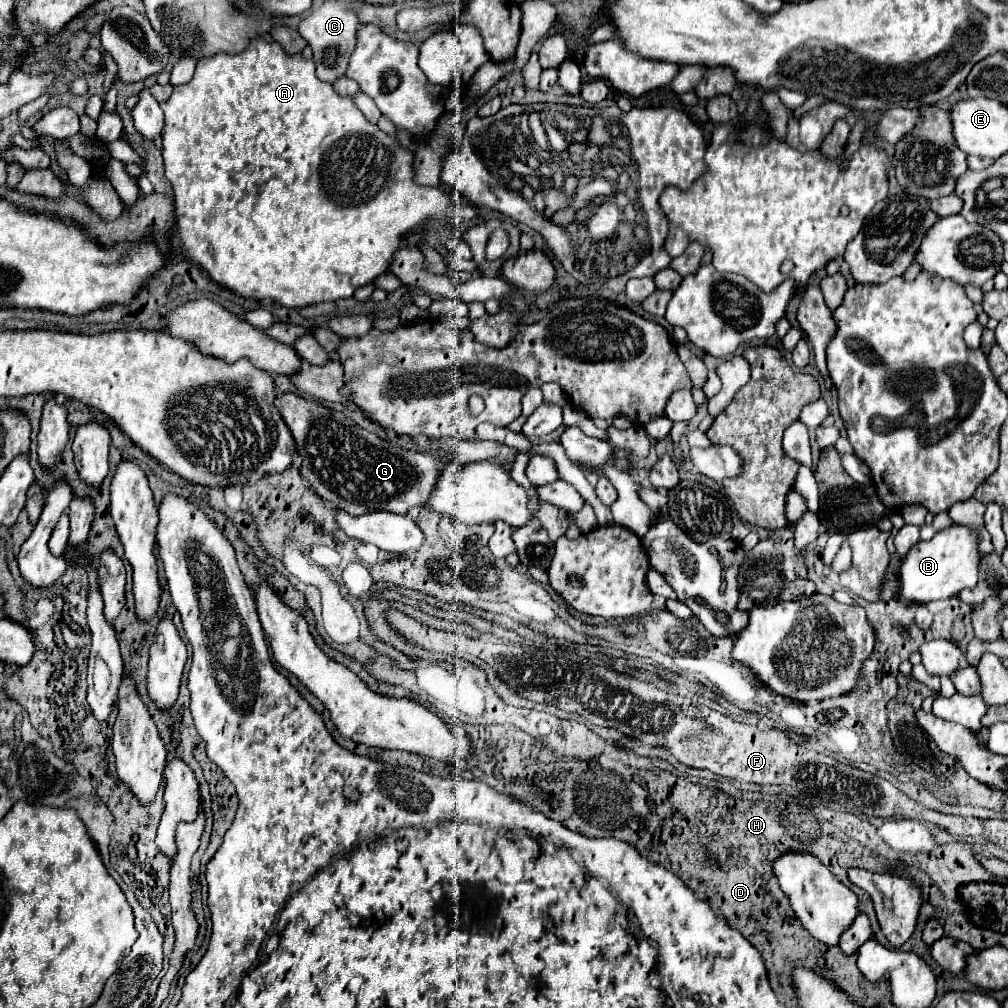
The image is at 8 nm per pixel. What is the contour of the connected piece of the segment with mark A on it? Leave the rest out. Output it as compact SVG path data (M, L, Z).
M257 38L239 54L219 52L197 62L197 70L191 82L175 86L173 94L161 102L165 114L163 134L163 158L165 176L175 190L175 214L177 214L177 240L185 246L185 254L193 258L207 274L221 286L245 296L245 298L271 298L287 308L303 308L309 304L349 298L359 286L373 282L379 274L387 272L391 256L401 246L419 246L429 228L437 228L437 188L419 186L413 182L413 154L399 146L397 140L381 132L375 124L367 122L361 110L351 98L339 96L329 82L323 82L315 74L315 62L305 60L301 54L287 54L277 42L265 42Z

